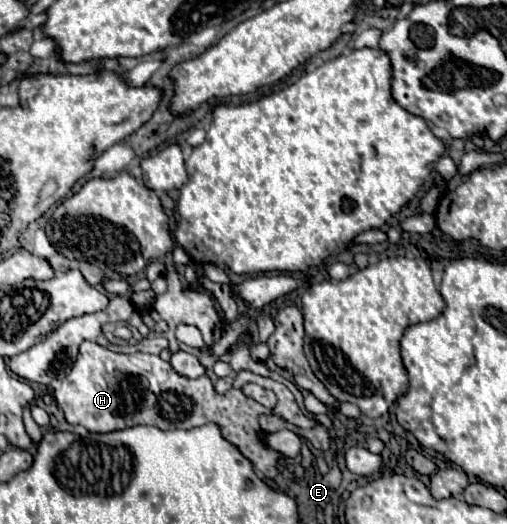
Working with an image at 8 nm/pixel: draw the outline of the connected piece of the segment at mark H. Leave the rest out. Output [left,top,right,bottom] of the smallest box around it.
[53,341,281,479]

